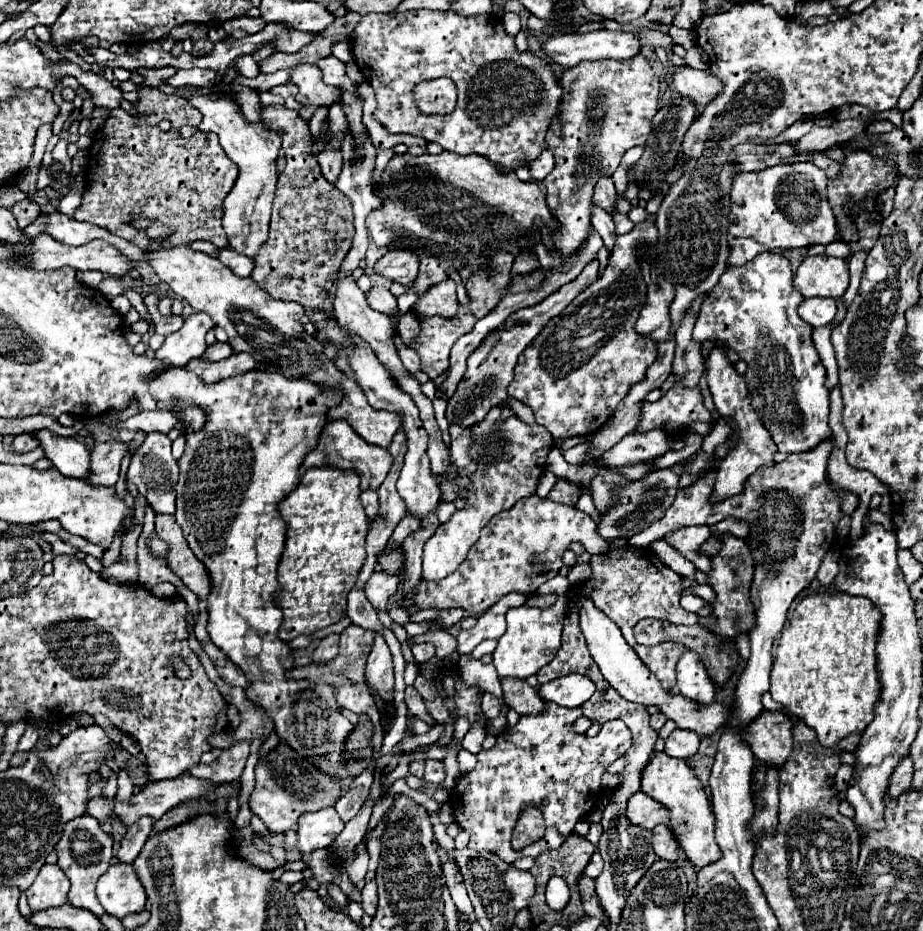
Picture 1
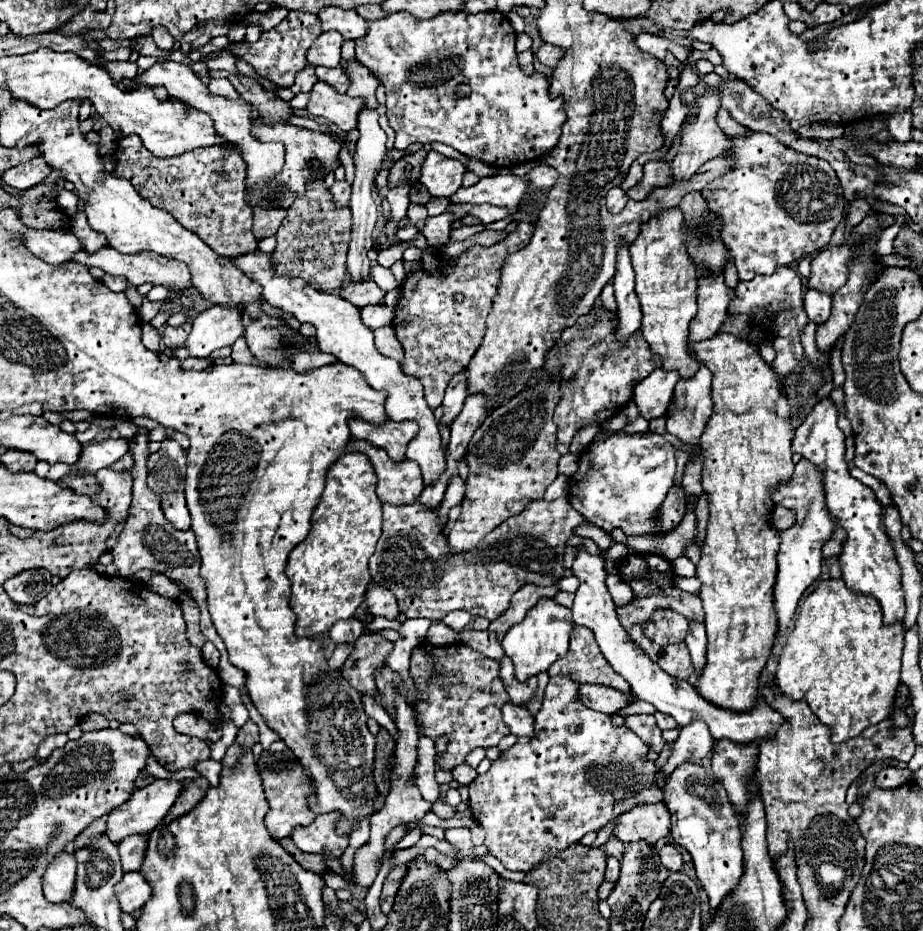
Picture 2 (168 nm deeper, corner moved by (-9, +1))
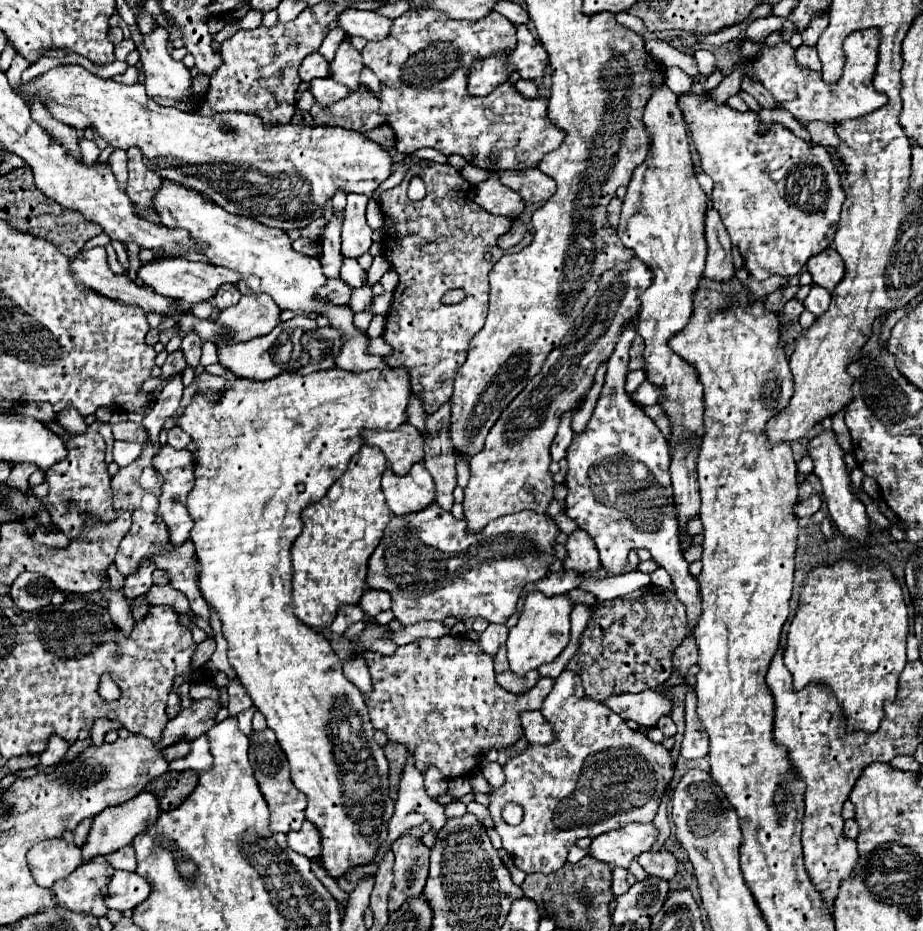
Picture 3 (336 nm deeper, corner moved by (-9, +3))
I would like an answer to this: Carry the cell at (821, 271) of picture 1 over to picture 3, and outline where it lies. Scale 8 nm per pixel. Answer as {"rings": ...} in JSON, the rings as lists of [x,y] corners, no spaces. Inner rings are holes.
{"rings":[[[832,247],[810,257],[804,269],[812,275],[812,281],[816,285],[820,285],[828,291],[832,291],[844,277],[844,261]]]}

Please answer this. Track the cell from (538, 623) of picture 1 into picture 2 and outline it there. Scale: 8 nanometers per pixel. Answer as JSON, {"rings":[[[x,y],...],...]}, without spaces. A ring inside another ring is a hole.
{"rings":[[[540,599],[524,617],[522,623],[514,625],[504,641],[504,653],[512,659],[514,663],[514,675],[520,683],[528,681],[532,675],[538,675],[546,671],[554,661],[562,659],[568,653],[568,639],[572,633],[572,611],[564,605],[554,603],[552,599]]]}

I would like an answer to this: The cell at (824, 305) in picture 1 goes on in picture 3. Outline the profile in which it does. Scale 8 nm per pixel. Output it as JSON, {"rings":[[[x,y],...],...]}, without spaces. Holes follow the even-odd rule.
{"rings":[[[812,285],[808,297],[804,299],[804,307],[818,317],[828,309],[828,305],[830,305],[830,291],[822,289],[818,285]]]}

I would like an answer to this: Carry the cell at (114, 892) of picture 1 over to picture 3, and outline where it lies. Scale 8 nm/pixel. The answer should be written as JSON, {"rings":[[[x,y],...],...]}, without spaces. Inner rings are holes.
{"rings":[[[114,871],[112,881],[108,883],[108,893],[104,897],[104,903],[108,909],[126,911],[146,901],[148,895],[150,895],[150,885],[144,877],[128,871]]]}

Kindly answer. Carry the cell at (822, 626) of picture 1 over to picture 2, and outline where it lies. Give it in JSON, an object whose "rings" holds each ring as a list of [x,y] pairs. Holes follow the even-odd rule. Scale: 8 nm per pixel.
{"rings":[[[842,579],[820,581],[800,607],[794,629],[788,635],[778,661],[776,681],[784,695],[794,701],[806,699],[816,717],[832,729],[832,741],[842,743],[860,735],[866,727],[888,719],[888,709],[900,685],[900,659],[904,647],[904,627],[884,625],[882,607],[874,597],[854,593]]]}

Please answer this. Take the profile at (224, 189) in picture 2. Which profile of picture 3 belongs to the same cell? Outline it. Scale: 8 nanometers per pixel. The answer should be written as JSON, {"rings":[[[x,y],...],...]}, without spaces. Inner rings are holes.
{"rings":[[[132,147],[126,151],[126,155],[128,155],[128,191],[126,193],[134,205],[152,207],[152,195],[154,191],[158,191],[162,179],[154,171],[148,171],[144,167],[140,149]]]}

